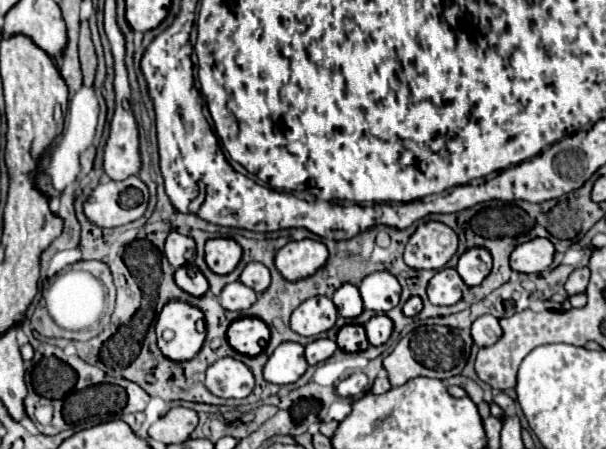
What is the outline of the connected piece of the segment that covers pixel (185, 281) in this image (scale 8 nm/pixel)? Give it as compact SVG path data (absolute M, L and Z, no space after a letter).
M185 264L175 272L175 282L181 290L189 292L191 296L205 296L205 292L209 290L209 284L205 280L205 276L197 270L197 266L193 264Z

